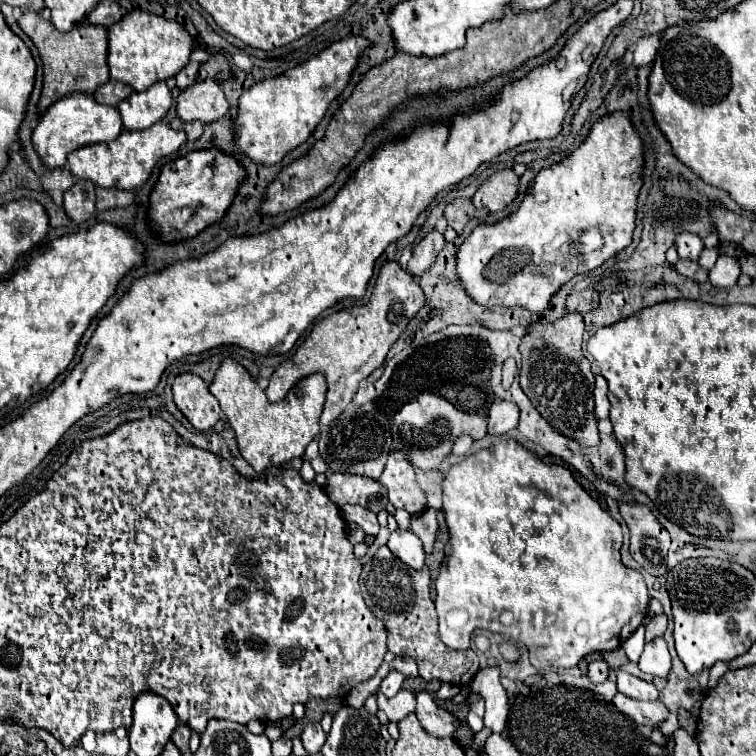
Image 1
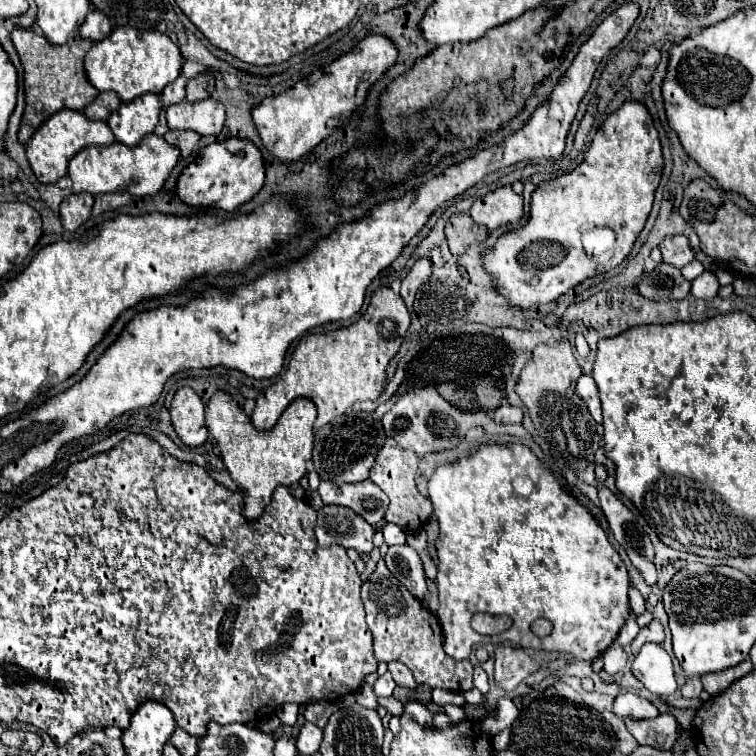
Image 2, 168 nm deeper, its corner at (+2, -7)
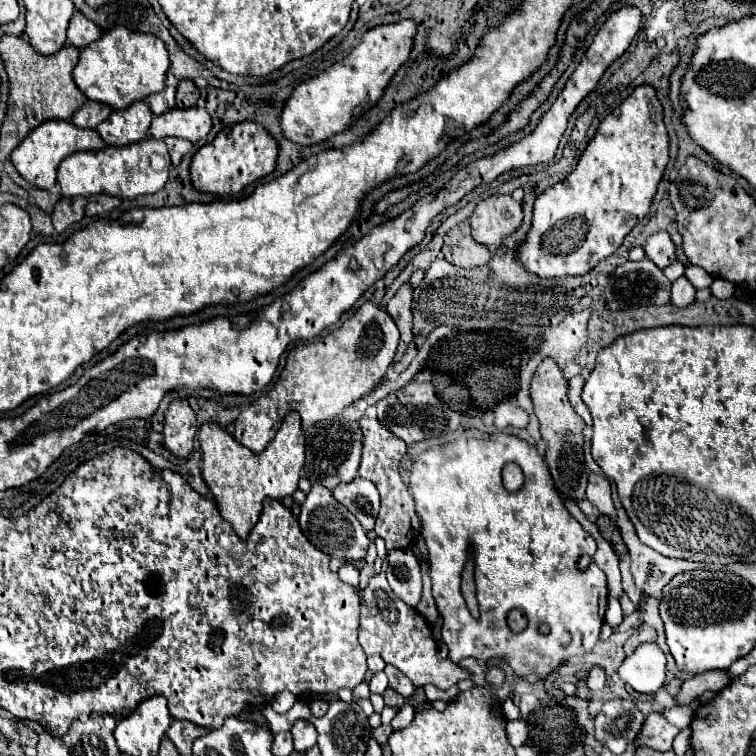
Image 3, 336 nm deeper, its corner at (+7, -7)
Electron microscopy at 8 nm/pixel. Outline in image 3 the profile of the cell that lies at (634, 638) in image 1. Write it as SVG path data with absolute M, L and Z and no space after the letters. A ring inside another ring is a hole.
M609 598L609 606L605 612L605 622L611 626L611 630L617 630L623 622L623 610L617 598Z

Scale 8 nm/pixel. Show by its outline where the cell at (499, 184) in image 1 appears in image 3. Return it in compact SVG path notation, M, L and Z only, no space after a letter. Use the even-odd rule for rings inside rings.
M489 196L481 200L471 214L471 236L489 250L497 248L509 232L517 230L523 220L521 204L511 196Z

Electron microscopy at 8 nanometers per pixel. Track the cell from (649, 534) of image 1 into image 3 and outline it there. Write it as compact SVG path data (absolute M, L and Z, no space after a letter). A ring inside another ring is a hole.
M589 474L589 486L587 486L587 500L599 508L603 516L609 516L613 522L617 522L617 512L611 500L611 486L605 476Z

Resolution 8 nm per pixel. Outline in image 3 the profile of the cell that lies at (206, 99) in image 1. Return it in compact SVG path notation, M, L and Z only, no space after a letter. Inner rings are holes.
M173 108L173 112L153 118L151 136L157 140L165 136L179 136L195 142L207 138L211 126L213 122L205 108Z

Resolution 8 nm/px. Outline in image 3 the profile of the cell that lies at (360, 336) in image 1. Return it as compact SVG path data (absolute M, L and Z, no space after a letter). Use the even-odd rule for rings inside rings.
M365 302L341 328L321 340L299 344L287 354L287 364L279 374L279 380L265 396L241 410L235 420L237 426L233 436L253 452L261 452L291 410L301 414L303 428L341 414L343 408L379 388L393 364L397 344L399 332L395 320L381 306Z

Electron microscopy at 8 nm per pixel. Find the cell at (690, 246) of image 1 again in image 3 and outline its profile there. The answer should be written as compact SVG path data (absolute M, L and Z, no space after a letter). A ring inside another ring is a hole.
M657 232L647 238L645 254L657 266L667 268L675 260L675 244L671 242L671 236L667 232Z

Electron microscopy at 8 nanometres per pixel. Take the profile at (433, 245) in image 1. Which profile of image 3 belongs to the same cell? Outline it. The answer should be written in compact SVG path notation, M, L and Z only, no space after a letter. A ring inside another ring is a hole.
M403 284L397 294L389 300L389 304L385 306L385 310L393 316L393 320L397 322L397 328L401 332L401 340L399 340L399 348L395 354L395 362L401 360L401 356L405 354L407 344L411 342L411 298L413 298L413 286L411 284Z

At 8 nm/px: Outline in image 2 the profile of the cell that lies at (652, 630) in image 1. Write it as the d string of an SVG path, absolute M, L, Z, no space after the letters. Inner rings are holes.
M652 620L648 626L640 628L640 632L638 632L638 636L634 638L634 642L630 644L630 648L632 648L634 654L638 654L640 648L642 648L646 642L658 642L658 644L660 644L662 640L664 640L664 628L662 628L662 624L660 624L658 620Z

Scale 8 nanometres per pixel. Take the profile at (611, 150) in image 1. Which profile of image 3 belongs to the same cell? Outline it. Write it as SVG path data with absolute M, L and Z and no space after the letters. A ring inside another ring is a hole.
M637 86L631 96L627 96L611 114L607 114L591 142L587 144L583 156L579 158L573 172L549 186L537 196L533 204L533 224L525 234L521 244L515 248L515 260L539 278L565 278L583 276L591 272L601 260L609 258L623 242L623 238L643 220L647 214L657 184L669 162L669 136L663 124L661 104L655 96L653 86Z

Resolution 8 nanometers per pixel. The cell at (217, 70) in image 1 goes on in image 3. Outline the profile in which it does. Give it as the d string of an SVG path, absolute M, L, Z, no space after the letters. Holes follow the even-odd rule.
M181 80L177 86L177 106L179 108L191 108L199 100L199 88L193 80Z

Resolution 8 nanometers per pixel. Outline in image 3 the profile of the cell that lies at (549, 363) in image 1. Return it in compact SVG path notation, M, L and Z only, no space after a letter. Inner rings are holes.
M549 356L543 358L543 362L539 364L539 368L535 370L535 374L531 378L531 400L533 400L535 414L541 424L541 436L547 442L545 460L551 470L555 488L573 500L585 498L585 488L587 488L587 474L583 470L583 466L585 466L585 458L583 458L585 422L573 412L573 408L567 400L567 380L565 380L561 368L557 366L557 362Z

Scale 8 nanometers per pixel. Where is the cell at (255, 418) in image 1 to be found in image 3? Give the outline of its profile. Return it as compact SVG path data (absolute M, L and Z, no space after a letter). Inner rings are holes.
M297 412L285 416L273 444L267 444L261 454L239 444L235 436L217 422L205 422L199 428L199 444L203 450L203 478L221 508L221 516L233 524L239 538L247 538L251 528L257 524L261 504L267 496L281 500L297 490L301 468L305 464L305 434Z

